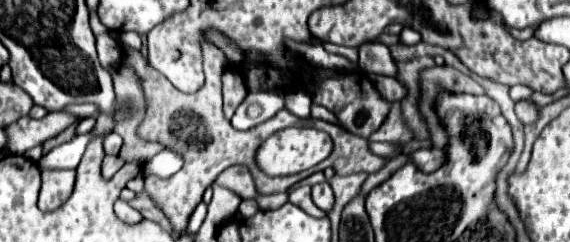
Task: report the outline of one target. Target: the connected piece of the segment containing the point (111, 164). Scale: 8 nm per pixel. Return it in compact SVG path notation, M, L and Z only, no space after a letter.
M106 155L106 157L104 157L104 163L102 163L102 177L104 177L104 179L110 179L122 165L124 165L124 161L122 161L120 157Z

